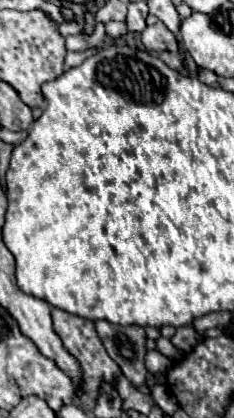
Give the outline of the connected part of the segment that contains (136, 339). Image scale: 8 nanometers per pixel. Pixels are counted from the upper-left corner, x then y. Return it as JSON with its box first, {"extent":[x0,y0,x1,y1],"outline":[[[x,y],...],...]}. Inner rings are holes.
{"extent":[96,321,148,387],"outline":[[[96,321],[96,331],[108,351],[108,355],[118,363],[124,377],[140,387],[148,379],[144,365],[146,357],[146,333],[138,325],[114,325],[110,321]]]}

